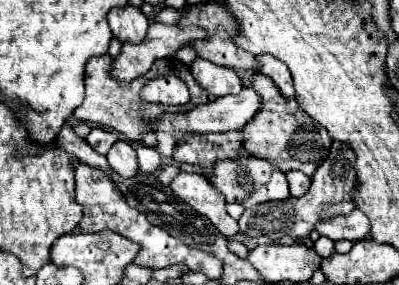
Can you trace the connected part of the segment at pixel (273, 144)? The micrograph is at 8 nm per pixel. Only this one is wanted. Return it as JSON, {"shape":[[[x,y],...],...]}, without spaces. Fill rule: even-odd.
{"shape":[[[255,75],[251,87],[263,97],[263,107],[259,115],[255,115],[255,119],[251,119],[247,127],[243,127],[247,151],[255,157],[259,155],[271,161],[283,173],[297,169],[313,177],[313,173],[327,159],[331,149],[331,137],[327,135],[327,129],[315,123],[315,119],[311,119],[301,109],[297,99],[285,99],[275,83],[271,83],[271,79],[267,79],[265,75]]]}

